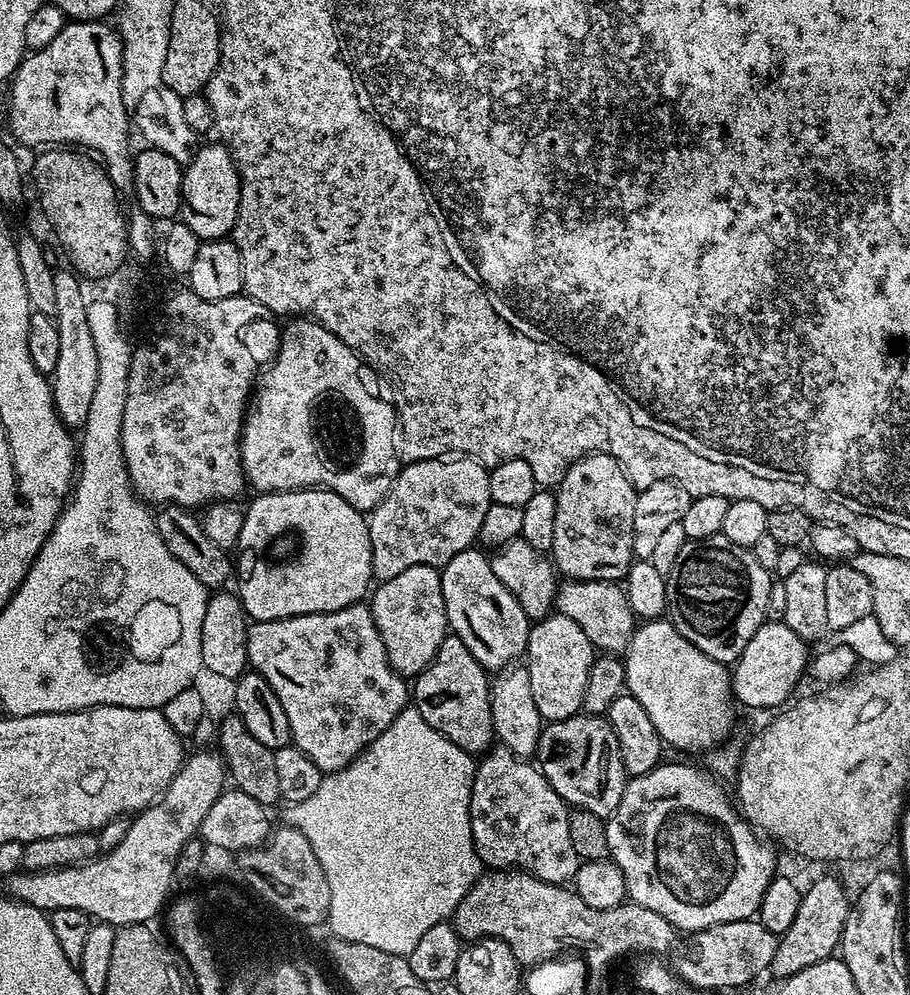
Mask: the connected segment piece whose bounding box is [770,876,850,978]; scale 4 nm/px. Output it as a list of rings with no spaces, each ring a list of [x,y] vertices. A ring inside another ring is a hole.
[[[824,876],[821,880],[814,881],[808,889],[805,887],[800,897],[798,914],[794,914],[794,922],[790,922],[790,926],[779,937],[776,953],[772,959],[771,975],[776,975],[776,978],[793,976],[798,974],[798,970],[806,970],[806,966],[814,966],[814,962],[822,962],[829,959],[839,949],[840,935],[848,921],[849,907],[850,896],[844,893],[843,886],[832,876]]]

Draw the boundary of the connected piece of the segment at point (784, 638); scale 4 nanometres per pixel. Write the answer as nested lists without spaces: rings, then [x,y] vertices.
[[[766,622],[754,634],[754,638],[746,642],[746,650],[742,650],[731,669],[732,693],[735,699],[748,708],[776,710],[787,705],[790,700],[788,695],[795,690],[796,683],[805,679],[810,659],[808,648],[806,641],[794,634],[790,626],[783,622]]]

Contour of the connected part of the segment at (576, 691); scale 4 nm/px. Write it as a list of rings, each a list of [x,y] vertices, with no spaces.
[[[553,614],[529,627],[526,667],[541,721],[565,720],[583,709],[586,684],[590,682],[592,661],[597,655],[597,649],[593,648],[590,638],[586,638],[582,626],[571,618]]]

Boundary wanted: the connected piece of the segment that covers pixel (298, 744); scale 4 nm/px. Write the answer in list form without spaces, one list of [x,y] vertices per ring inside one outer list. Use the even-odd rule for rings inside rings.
[[[364,602],[351,604],[342,610],[334,610],[333,612],[315,612],[314,614],[282,618],[281,620],[255,621],[248,629],[248,663],[272,687],[278,702],[282,702],[282,710],[286,710],[286,718],[290,722],[294,747],[302,750],[325,774],[338,772],[353,764],[383,734],[386,728],[390,726],[390,722],[394,722],[394,718],[398,718],[401,710],[409,707],[410,704],[409,681],[397,674],[396,669],[393,668],[392,663],[388,660],[386,646],[382,642],[382,634],[378,634],[378,626],[374,622],[372,609]]]

